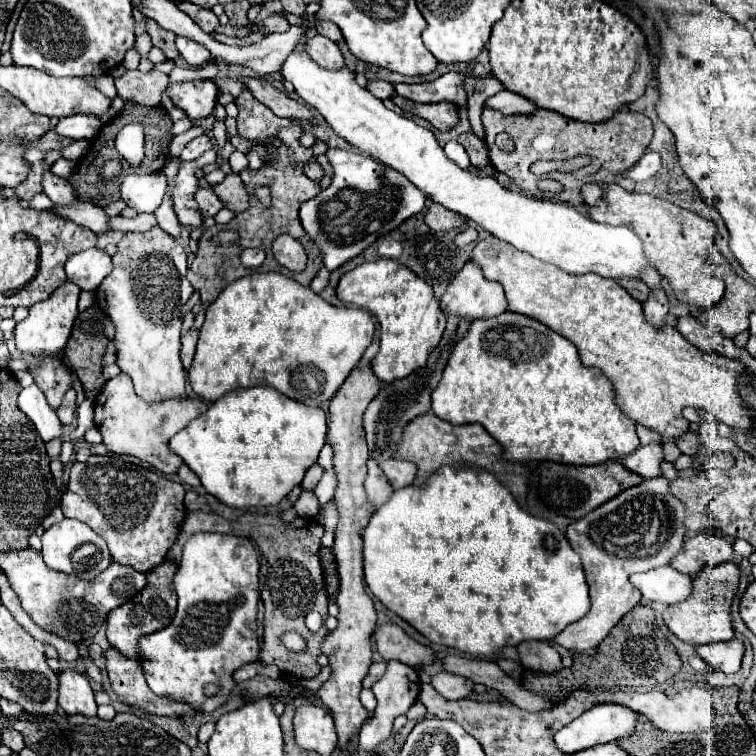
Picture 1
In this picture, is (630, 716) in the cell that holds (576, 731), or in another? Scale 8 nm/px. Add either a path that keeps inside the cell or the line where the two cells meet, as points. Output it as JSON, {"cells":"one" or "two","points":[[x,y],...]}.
{"cells":"one","points":[[602,726]]}

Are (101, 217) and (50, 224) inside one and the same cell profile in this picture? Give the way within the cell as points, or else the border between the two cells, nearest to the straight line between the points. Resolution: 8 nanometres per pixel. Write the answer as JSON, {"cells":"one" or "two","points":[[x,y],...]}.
{"cells":"two","points":[[49,209],[49,212],[65,220],[71,220],[71,222],[88,228],[98,235]]}

